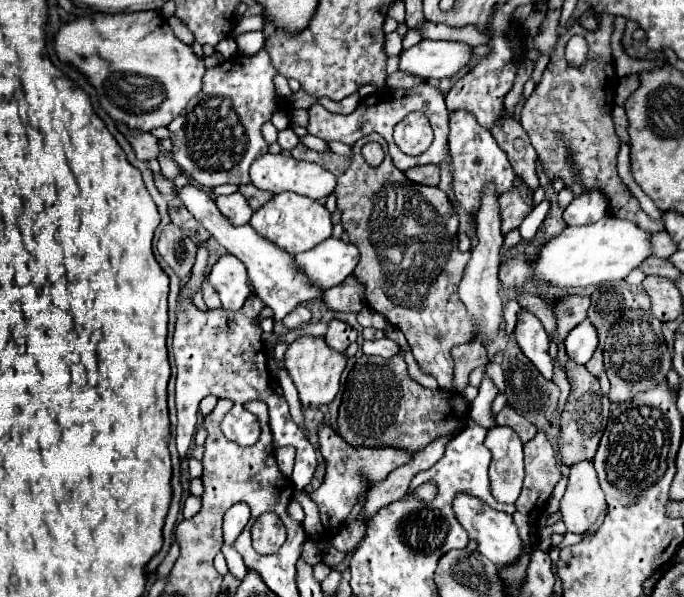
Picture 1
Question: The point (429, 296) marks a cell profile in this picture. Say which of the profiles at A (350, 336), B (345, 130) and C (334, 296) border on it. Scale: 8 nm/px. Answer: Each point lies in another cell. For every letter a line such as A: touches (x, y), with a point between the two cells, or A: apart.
A: apart
B: touches (389, 155)
C: touches (365, 286)

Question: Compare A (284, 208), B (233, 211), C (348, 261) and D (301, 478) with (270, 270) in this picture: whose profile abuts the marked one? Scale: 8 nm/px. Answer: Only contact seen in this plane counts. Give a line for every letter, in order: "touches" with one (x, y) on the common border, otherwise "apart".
A: touches (270, 239)
B: touches (226, 217)
C: touches (306, 275)
D: touches (259, 297)

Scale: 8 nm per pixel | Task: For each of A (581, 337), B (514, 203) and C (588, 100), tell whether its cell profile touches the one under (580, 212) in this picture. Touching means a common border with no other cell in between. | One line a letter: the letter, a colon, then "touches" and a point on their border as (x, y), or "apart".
A: apart
B: apart
C: touches (603, 194)

